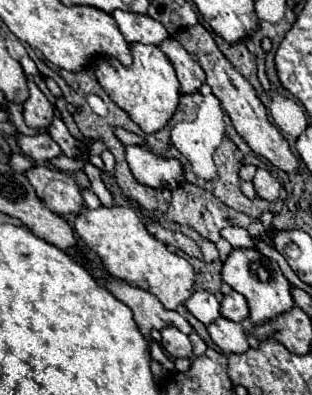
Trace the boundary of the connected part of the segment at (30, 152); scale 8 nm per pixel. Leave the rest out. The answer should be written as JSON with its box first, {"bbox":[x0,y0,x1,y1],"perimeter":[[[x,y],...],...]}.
{"bbox":[18,134,62,164],"perimeter":[[[42,134],[42,136],[20,136],[18,144],[20,144],[22,152],[26,156],[30,156],[38,164],[62,156],[60,146],[50,138],[50,134]]]}

